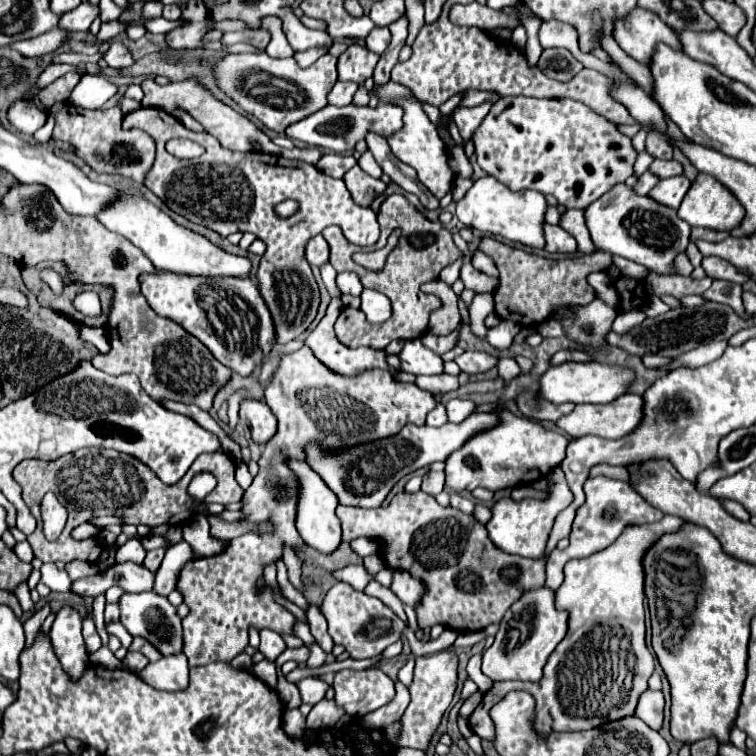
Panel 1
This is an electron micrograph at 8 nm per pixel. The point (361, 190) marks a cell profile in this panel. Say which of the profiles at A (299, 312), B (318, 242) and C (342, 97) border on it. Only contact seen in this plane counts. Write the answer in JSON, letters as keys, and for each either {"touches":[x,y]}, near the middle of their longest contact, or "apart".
{"A":{"touches":[351,196]},"B":"apart","C":"apart"}

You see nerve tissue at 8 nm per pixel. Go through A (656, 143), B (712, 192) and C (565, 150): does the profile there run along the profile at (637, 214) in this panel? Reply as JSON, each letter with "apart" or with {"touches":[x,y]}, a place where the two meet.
{"A":"apart","B":{"touches":[684,219]},"C":{"touches":[604,194]}}

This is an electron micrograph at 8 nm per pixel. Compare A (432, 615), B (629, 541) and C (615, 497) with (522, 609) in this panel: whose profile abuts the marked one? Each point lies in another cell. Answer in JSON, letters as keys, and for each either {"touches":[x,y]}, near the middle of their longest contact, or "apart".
{"A":{"touches":[517,600]},"B":{"touches":[550,653]},"C":{"touches":[549,588]}}

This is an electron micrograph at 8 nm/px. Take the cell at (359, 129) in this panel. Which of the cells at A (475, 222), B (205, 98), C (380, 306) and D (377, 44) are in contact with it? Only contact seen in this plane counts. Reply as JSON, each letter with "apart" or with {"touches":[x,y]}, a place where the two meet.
{"A":"apart","B":{"touches":[311,145]},"C":"apart","D":"apart"}

